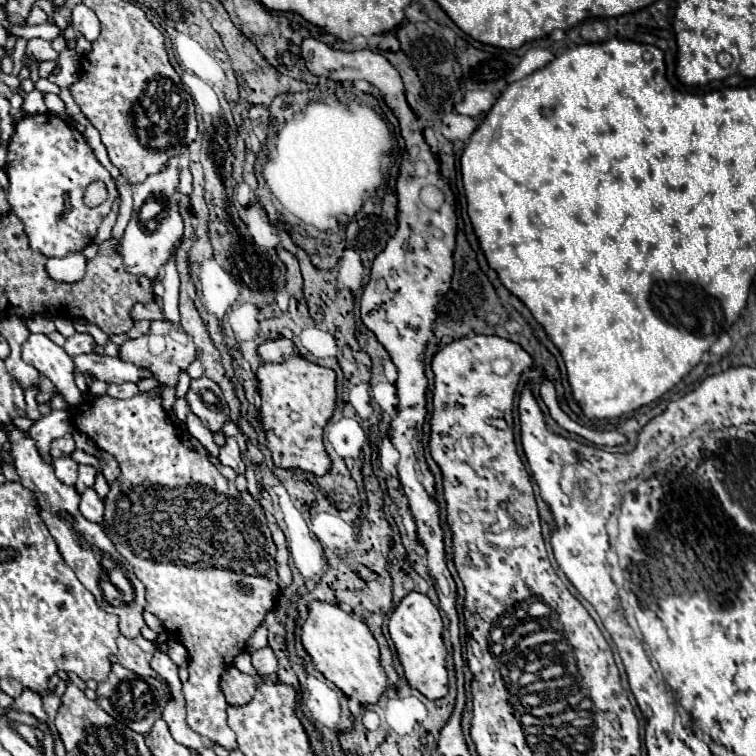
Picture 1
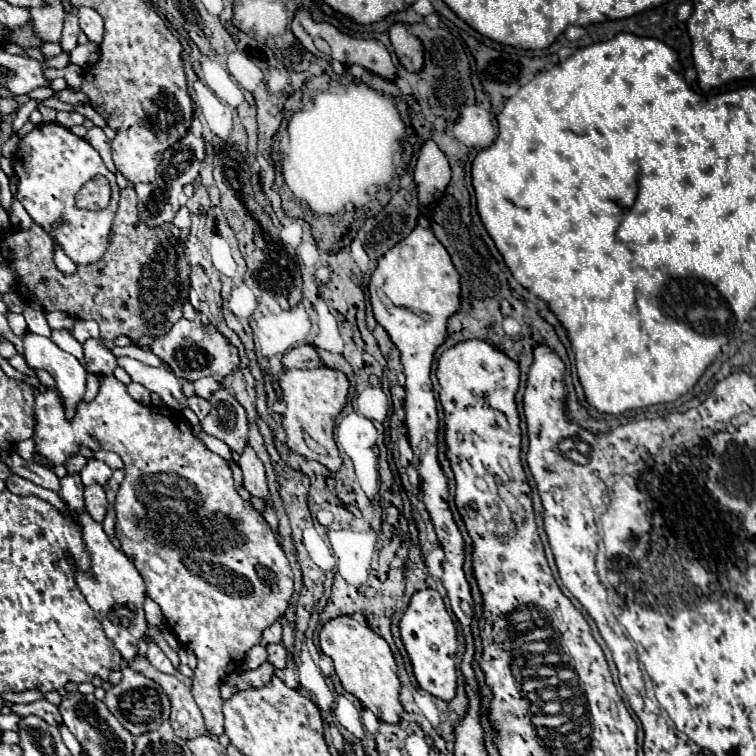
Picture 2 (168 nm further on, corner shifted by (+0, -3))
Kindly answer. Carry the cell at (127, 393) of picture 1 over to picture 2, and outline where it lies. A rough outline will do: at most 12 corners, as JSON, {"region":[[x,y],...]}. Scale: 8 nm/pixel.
{"region":[[132,382],[128,392],[134,400],[150,404],[150,392],[142,384]]}

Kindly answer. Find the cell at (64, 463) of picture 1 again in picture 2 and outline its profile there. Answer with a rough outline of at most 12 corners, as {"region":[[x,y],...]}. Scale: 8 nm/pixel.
{"region":[[78,474],[60,480],[60,496],[74,514],[86,512]]}

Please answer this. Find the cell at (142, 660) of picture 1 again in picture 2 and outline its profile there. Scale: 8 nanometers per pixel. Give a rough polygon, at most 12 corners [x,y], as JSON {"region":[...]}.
{"region":[[142,656],[130,666],[164,688],[170,724],[180,738],[206,732],[190,688],[178,676],[158,672]]}

